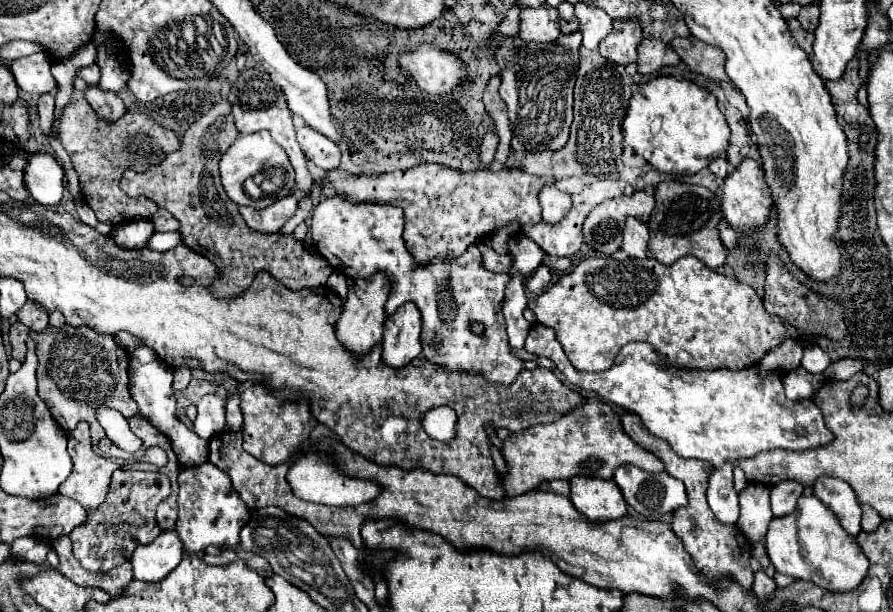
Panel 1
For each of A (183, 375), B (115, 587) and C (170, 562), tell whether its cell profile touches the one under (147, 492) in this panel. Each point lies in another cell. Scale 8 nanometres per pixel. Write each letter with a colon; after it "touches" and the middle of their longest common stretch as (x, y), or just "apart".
A: apart
B: touches (108, 570)
C: touches (144, 543)

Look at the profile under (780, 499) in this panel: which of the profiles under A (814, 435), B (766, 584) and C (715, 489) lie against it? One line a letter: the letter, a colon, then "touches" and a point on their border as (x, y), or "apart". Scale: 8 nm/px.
A: apart
B: apart
C: apart

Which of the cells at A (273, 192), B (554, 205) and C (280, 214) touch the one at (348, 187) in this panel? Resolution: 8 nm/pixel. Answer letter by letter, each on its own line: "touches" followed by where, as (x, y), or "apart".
A: apart
B: touches (538, 199)
C: apart

